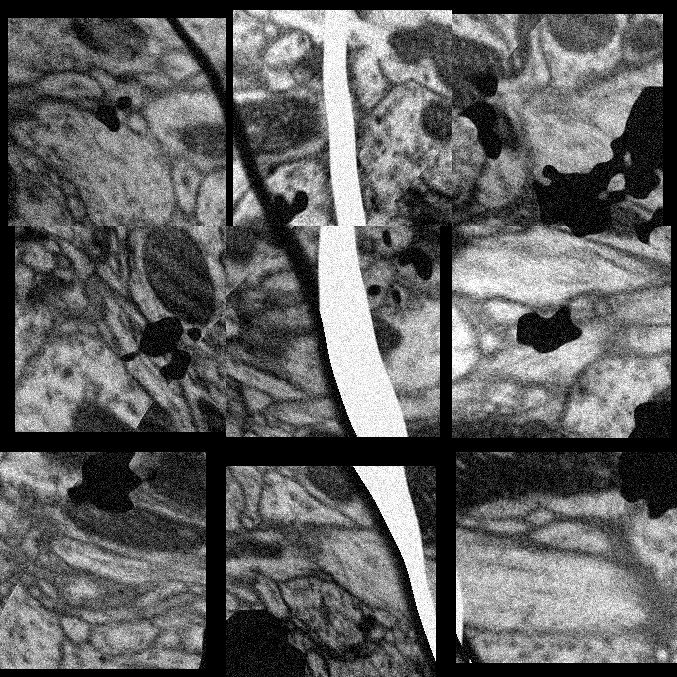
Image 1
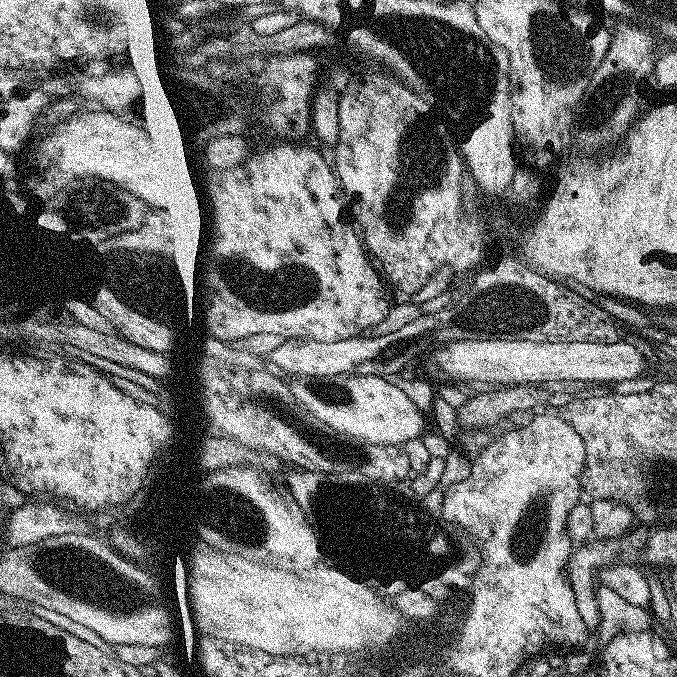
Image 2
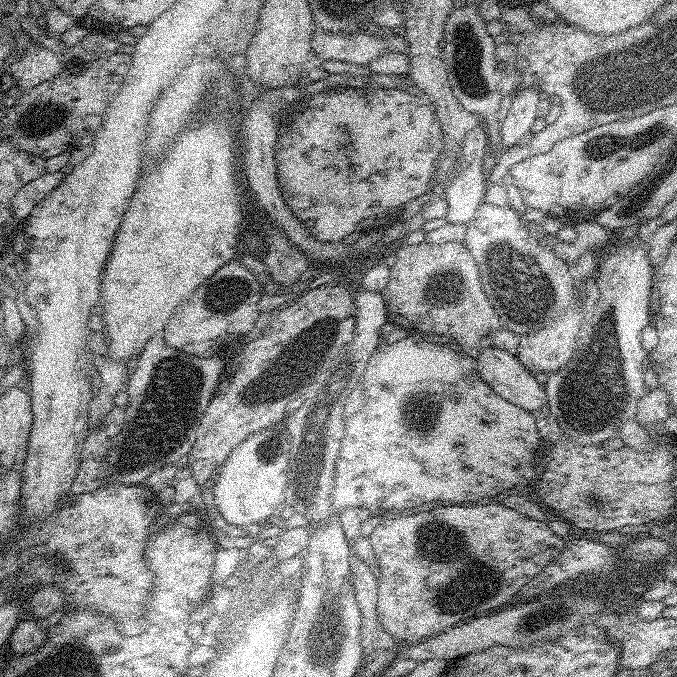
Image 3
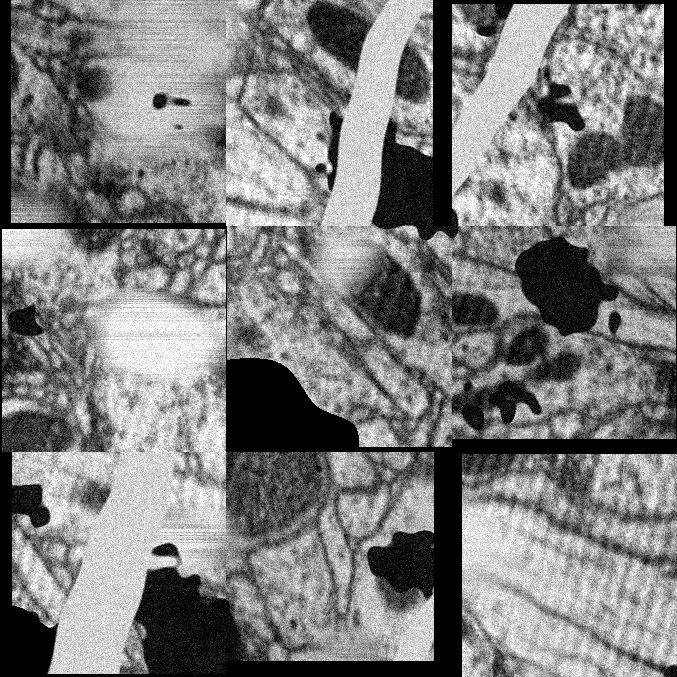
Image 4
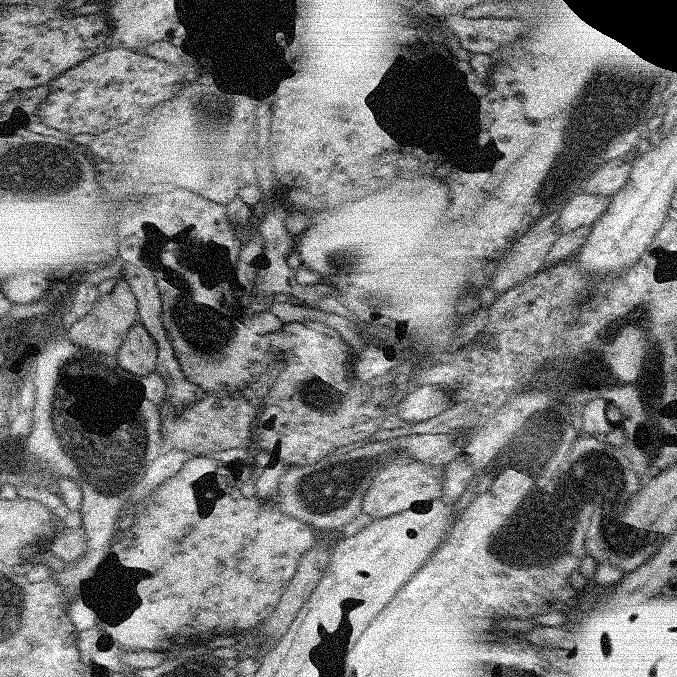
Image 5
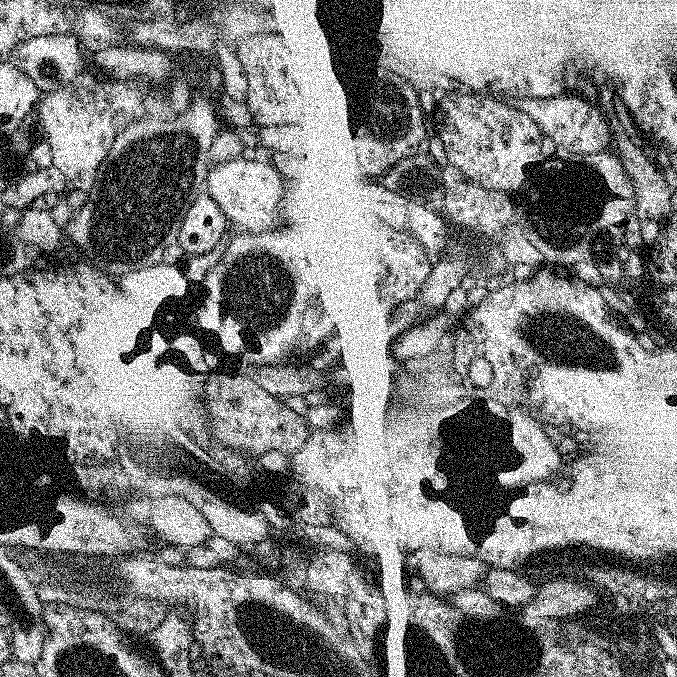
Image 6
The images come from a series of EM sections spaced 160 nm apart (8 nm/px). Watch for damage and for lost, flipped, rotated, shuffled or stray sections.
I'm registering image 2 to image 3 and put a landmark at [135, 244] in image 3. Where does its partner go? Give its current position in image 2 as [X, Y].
[226, 620]

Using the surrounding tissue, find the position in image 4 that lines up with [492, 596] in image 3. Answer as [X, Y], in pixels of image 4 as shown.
[651, 93]

